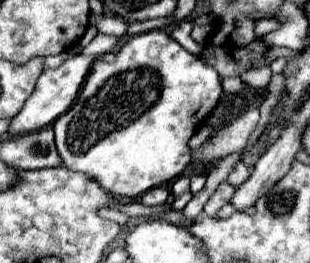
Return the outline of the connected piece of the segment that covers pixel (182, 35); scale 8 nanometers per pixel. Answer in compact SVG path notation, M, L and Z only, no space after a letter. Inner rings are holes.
M180 21L180 23L178 23L178 27L172 31L172 37L174 37L174 39L176 39L176 41L186 49L186 51L190 51L190 53L194 53L194 55L200 55L202 45L198 45L198 43L190 37L192 27L194 27L194 23Z

